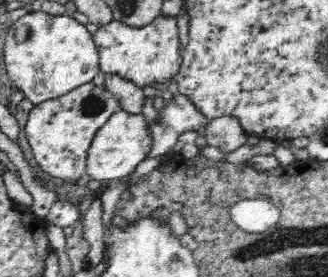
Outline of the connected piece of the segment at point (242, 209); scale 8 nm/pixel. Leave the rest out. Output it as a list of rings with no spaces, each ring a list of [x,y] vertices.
[[[268,199],[240,201],[230,209],[230,214],[247,231],[265,232],[280,221],[280,208]]]

